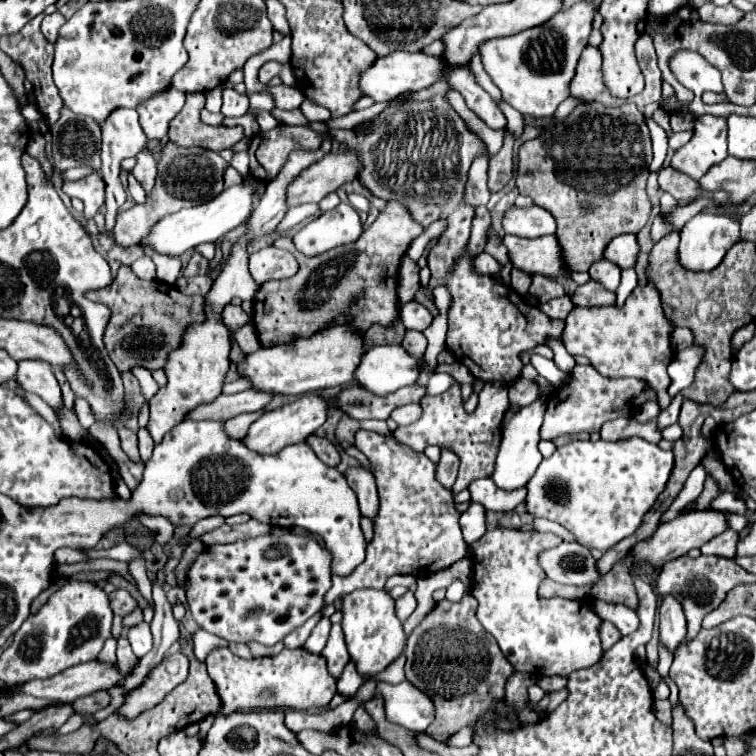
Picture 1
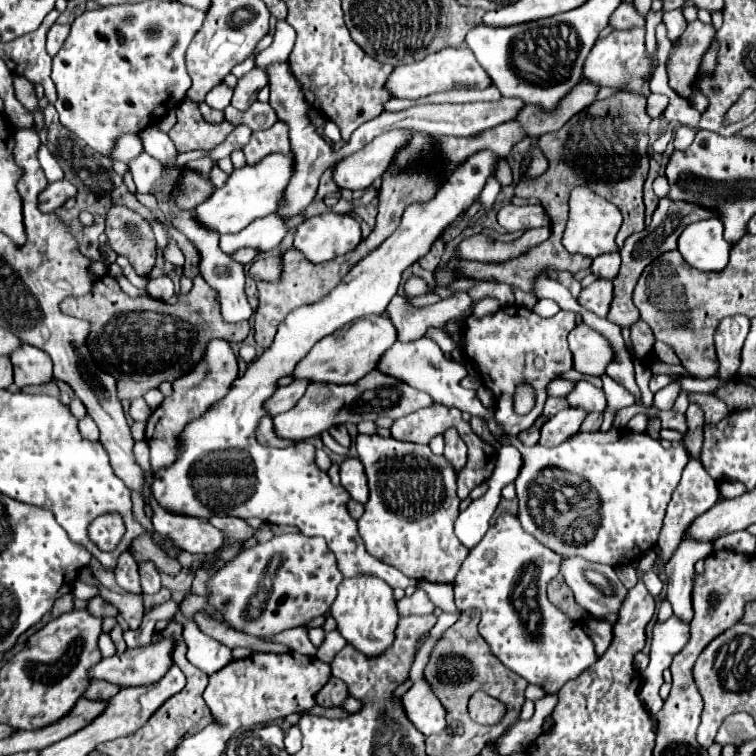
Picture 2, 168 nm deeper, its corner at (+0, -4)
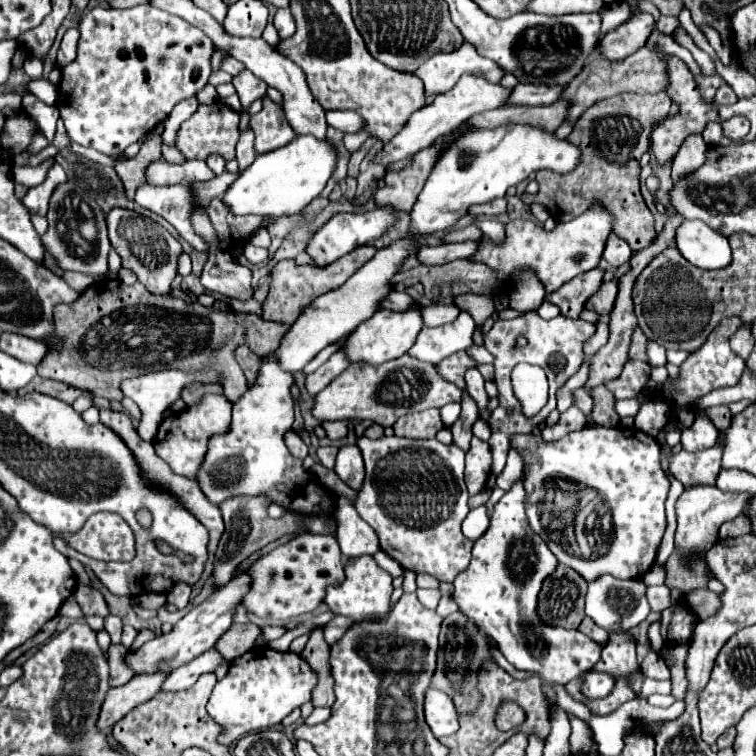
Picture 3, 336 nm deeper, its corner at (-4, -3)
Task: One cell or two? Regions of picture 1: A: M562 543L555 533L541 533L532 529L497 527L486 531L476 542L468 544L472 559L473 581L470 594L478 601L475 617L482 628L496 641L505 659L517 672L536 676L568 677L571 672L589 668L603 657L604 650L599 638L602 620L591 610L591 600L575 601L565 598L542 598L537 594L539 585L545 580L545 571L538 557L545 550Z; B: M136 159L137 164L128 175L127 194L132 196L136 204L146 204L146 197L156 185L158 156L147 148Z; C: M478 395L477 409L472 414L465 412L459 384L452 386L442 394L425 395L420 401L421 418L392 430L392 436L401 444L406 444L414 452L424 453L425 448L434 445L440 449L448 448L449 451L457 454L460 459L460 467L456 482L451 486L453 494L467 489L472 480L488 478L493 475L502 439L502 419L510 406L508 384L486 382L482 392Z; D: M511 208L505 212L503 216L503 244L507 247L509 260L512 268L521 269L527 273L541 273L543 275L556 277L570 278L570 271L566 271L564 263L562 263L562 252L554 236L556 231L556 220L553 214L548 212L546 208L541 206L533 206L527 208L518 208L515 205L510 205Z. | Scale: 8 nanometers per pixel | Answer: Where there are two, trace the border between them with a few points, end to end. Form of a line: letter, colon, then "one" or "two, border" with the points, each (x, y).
A: one
B: two, border (130, 172), (139, 184), (147, 195)
C: one
D: two, border (505, 234), (511, 233), (523, 237), (537, 237), (545, 234), (553, 235)

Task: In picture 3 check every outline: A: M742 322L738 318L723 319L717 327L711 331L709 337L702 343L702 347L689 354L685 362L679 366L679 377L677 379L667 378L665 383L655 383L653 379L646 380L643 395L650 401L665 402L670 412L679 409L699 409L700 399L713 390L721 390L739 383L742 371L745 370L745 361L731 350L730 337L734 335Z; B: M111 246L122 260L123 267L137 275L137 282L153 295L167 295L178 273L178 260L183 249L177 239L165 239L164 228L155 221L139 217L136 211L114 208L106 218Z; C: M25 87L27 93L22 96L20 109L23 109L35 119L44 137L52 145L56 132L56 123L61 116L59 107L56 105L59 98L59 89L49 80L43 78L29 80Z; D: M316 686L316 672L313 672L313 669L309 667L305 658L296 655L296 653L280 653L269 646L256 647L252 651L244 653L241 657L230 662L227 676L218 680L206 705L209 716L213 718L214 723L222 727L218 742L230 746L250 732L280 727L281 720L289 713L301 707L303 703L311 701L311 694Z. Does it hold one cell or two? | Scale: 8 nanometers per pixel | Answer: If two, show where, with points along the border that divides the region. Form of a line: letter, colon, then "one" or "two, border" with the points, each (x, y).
A: one
B: one
C: two, border (27, 92), (32, 93), (47, 104), (55, 105)
D: one

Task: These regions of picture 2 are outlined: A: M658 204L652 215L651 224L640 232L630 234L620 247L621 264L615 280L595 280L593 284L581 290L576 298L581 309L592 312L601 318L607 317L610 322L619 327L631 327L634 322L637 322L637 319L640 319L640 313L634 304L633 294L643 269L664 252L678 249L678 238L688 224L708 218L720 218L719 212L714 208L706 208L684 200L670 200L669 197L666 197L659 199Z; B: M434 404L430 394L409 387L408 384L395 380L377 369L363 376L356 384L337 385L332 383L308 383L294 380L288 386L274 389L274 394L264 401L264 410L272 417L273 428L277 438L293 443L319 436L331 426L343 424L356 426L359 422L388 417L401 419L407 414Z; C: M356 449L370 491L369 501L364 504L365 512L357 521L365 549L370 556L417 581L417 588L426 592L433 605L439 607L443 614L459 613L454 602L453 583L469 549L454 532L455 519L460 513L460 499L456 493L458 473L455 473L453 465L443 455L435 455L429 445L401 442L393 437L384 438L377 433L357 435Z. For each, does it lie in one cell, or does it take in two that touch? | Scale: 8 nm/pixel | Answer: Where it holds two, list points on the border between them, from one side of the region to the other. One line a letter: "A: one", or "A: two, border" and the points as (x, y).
A: two, border (612, 281), (613, 296), (606, 316)
B: two, border (309, 383), (300, 398), (289, 409), (272, 417)
C: two, border (417, 581), (426, 580), (430, 582), (449, 582), (452, 584)

